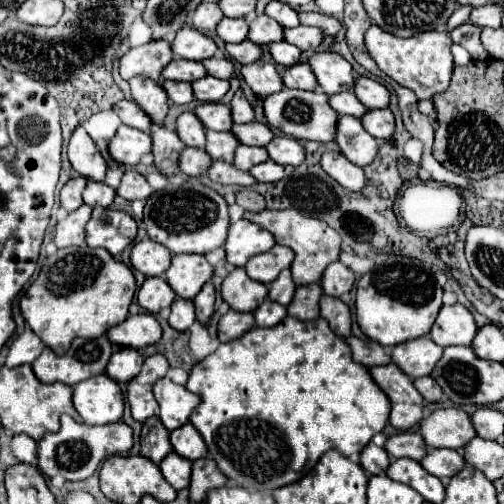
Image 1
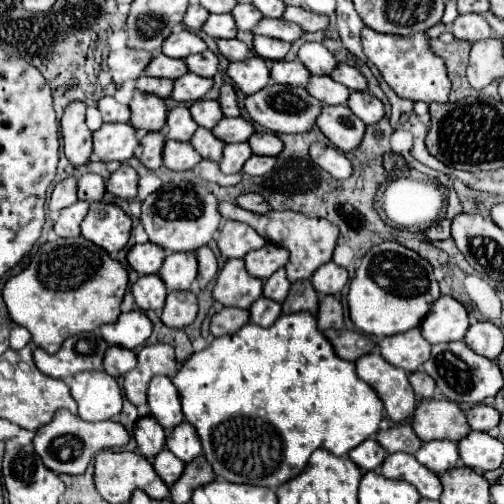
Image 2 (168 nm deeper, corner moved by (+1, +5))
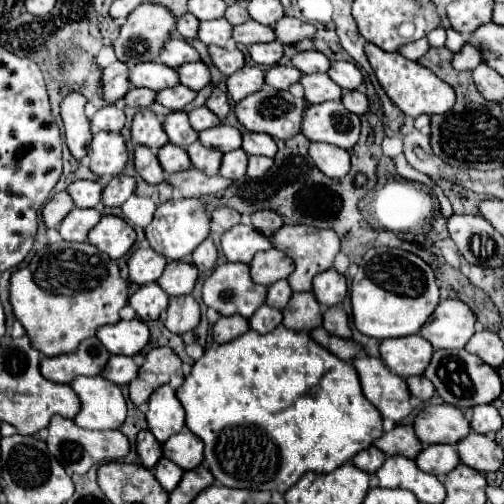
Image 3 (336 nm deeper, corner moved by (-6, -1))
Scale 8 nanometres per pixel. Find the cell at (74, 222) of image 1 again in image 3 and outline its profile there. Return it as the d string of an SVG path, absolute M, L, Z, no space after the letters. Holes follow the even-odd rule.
M73 208L59 226L59 234L67 242L85 242L89 230L101 220L95 208Z

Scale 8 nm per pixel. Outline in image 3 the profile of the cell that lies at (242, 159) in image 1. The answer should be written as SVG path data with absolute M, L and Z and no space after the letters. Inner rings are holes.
M231 150L227 154L223 154L223 162L221 162L221 176L229 178L229 180L239 180L245 176L247 170L247 160L249 156L245 154L245 150Z

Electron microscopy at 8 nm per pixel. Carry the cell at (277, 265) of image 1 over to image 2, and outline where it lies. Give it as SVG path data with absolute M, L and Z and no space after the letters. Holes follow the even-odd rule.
M266 242L264 248L258 248L258 250L252 250L244 256L244 262L246 262L246 270L248 274L252 274L254 278L260 278L260 280L266 280L270 278L278 268L286 266L288 262L288 252L272 242Z

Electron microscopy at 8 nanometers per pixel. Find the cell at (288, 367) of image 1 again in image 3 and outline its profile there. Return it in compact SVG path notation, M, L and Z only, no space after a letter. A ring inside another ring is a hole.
M279 324L273 332L263 334L263 336L259 332L255 332L255 330L249 330L249 332L245 332L243 336L239 336L239 338L231 340L231 342L207 348L205 354L193 364L191 374L185 376L185 382L177 390L177 398L185 408L185 414L187 414L185 424L187 424L187 428L205 442L205 462L209 464L211 474L215 476L215 480L219 480L223 486L229 486L229 488L277 490L277 492L283 494L305 472L331 472L337 466L341 466L345 460L353 458L357 452L369 448L383 434L383 426L381 426L383 418L375 410L375 406L371 406L371 402L367 402L367 398L363 398L363 392L361 392L361 386L359 386L359 378L357 378L357 372L355 372L353 364L335 358L335 354L331 354L329 350L323 350L323 346L319 346L307 332L291 330L291 328L285 328L283 324Z

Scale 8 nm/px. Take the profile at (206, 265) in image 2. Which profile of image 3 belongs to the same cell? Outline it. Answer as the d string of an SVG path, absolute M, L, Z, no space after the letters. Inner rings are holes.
M207 238L205 242L201 242L201 246L195 248L193 264L199 270L213 270L215 268L215 264L217 264L217 248L215 248L211 238Z

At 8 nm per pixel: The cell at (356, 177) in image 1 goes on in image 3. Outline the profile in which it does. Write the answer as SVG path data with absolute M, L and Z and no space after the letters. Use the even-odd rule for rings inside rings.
M313 142L309 148L309 156L313 158L315 166L329 178L343 178L349 174L349 152L343 148L327 142Z

